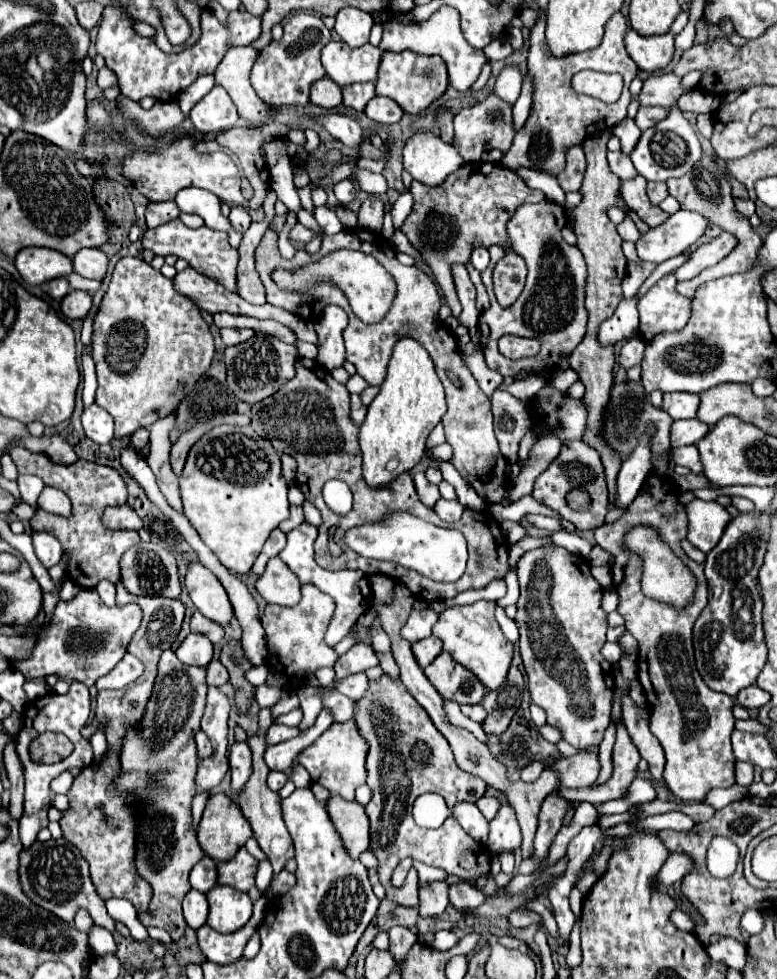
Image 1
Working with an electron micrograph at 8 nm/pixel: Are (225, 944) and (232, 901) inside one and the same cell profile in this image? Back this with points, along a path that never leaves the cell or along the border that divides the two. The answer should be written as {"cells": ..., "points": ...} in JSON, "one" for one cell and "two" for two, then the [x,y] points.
{"cells":"two","points":[[206,924],[221,934],[235,933],[238,929],[244,928],[244,925],[247,925],[248,921],[251,920],[253,902]]}

